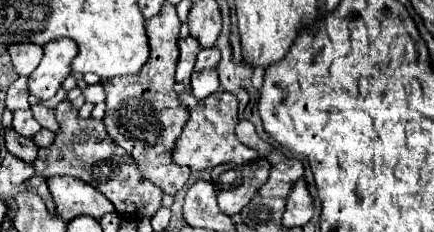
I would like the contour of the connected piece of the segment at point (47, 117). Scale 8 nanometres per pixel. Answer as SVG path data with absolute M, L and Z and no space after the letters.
M36 104L36 106L32 106L32 114L36 116L36 120L38 120L38 124L40 124L42 128L48 128L48 130L52 130L52 132L58 130L58 122L56 122L56 118L54 118L54 110L48 110L48 108L44 108L42 104Z

